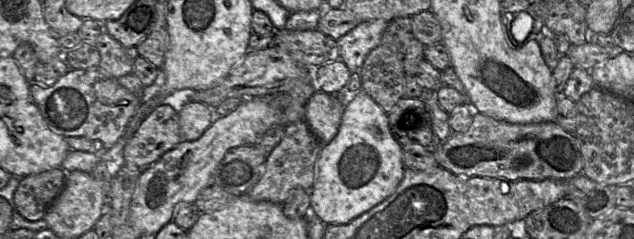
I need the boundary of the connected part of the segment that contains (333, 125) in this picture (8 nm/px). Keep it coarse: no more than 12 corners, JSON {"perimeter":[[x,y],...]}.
{"perimeter":[[316,91],[305,121],[325,145],[338,133],[345,103]]}

